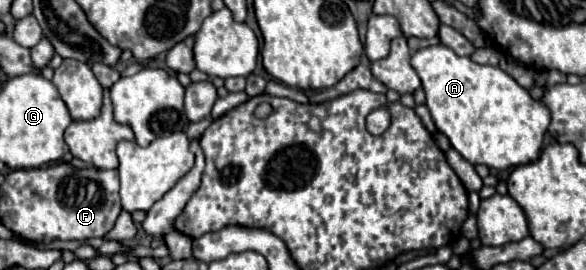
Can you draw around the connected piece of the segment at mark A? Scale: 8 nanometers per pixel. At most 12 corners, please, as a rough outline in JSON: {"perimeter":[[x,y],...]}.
{"perimeter":[[442,44],[410,64],[470,164],[540,156],[550,112],[502,68]]}

